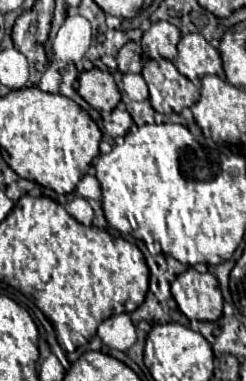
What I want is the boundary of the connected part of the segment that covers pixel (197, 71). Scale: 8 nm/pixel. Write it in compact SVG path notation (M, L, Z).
M188 33L180 39L174 65L194 83L198 83L208 73L224 75L218 49L214 49L200 33Z

